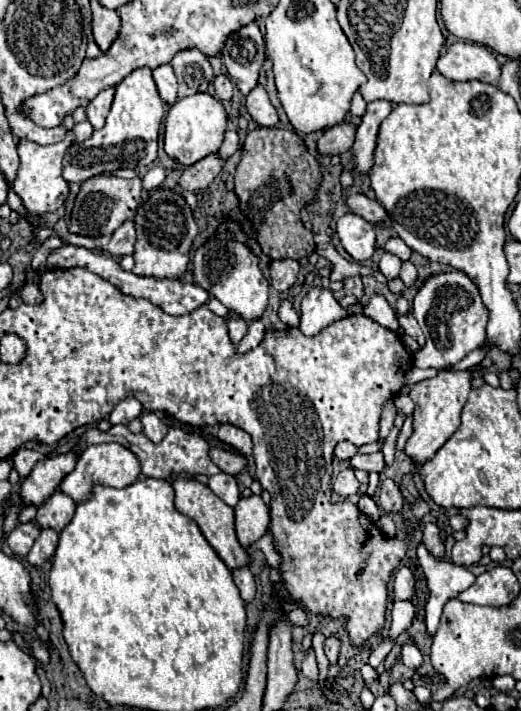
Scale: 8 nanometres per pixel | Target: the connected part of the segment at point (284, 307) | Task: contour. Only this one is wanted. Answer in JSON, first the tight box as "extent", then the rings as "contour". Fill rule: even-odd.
{"extent":[278,300,300,326],"contour":[[[282,300],[280,302],[280,308],[278,308],[278,316],[284,324],[290,324],[290,326],[298,326],[300,324],[300,318],[296,314],[296,310],[292,308],[292,302],[290,300]]]}

